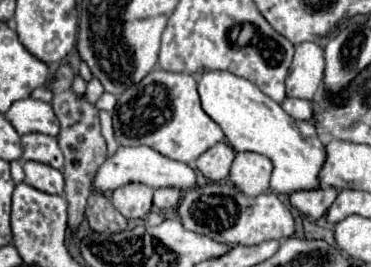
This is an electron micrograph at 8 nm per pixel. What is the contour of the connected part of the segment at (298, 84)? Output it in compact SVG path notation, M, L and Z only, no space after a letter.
M314 41L300 43L286 77L286 95L298 99L314 99L324 79L324 53Z

